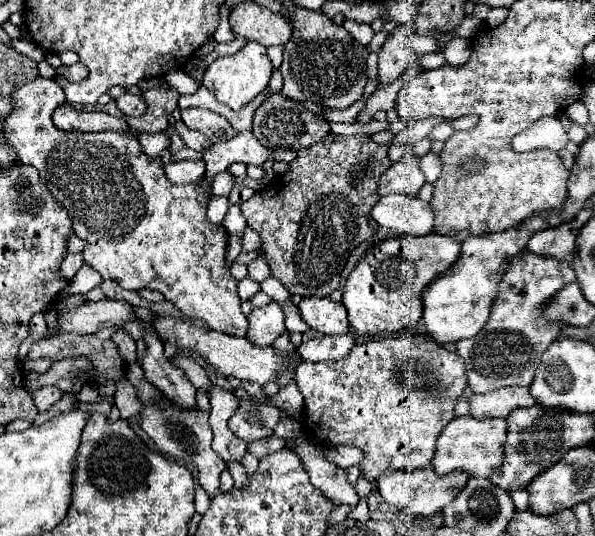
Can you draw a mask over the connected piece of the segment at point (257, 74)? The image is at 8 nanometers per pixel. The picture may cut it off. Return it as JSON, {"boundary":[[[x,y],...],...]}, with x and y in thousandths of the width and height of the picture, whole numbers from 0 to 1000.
{"boundary":[[[415,78],[398,101],[365,108],[358,119],[348,123],[348,134],[341,142],[341,160],[361,175],[361,183],[375,194],[382,194],[388,205],[405,205],[415,190],[422,190],[432,175],[439,175],[455,146],[459,123],[449,104],[449,90],[432,78]]]}

